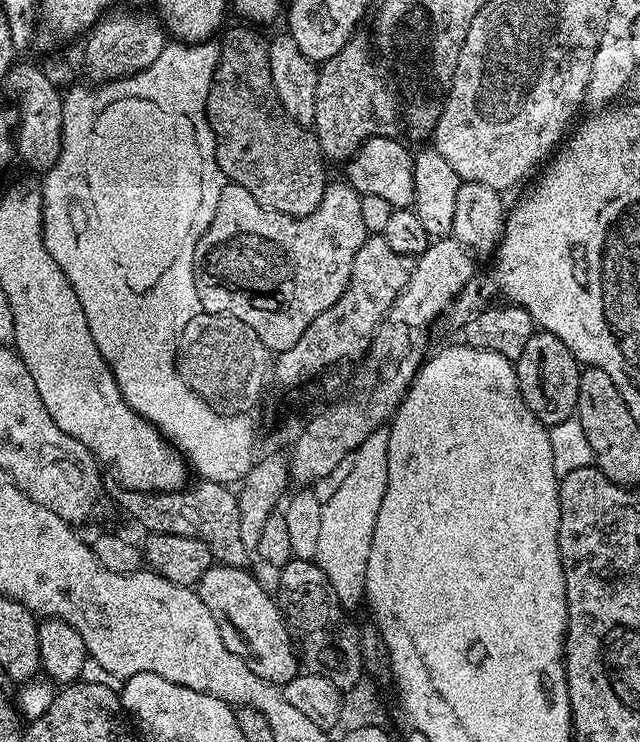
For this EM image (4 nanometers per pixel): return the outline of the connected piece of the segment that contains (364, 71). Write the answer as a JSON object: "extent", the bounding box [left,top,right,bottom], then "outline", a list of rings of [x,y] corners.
{"extent":[314,34,396,162],"outline":[[[363,34],[348,41],[334,58],[323,61],[318,68],[318,94],[314,98],[314,131],[325,161],[347,162],[359,152],[380,128],[380,108],[392,112],[396,96],[386,77],[376,65],[373,45]]]}

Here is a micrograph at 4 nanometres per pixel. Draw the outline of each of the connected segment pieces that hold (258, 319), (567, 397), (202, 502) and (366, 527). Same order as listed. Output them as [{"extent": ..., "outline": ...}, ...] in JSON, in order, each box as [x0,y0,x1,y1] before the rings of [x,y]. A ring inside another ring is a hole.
[{"extent":[194,182,370,354],"outline":[[[231,182],[225,183],[222,194],[218,194],[218,210],[214,210],[214,218],[194,250],[194,286],[198,290],[198,302],[201,309],[209,314],[233,316],[246,322],[246,326],[250,326],[250,330],[254,330],[254,334],[258,334],[258,338],[262,338],[269,353],[279,354],[290,350],[290,346],[294,346],[294,342],[298,342],[298,338],[302,338],[302,334],[306,334],[306,326],[310,326],[310,322],[314,322],[314,318],[318,318],[318,314],[322,314],[322,310],[330,310],[330,306],[334,306],[334,302],[338,302],[338,298],[342,296],[350,282],[354,254],[358,254],[358,250],[362,250],[362,246],[370,235],[366,222],[362,222],[360,198],[361,193],[354,191],[351,184],[330,182],[326,186],[326,190],[322,194],[322,202],[318,206],[318,210],[314,210],[314,214],[291,216],[285,212],[270,210],[266,206],[262,206],[262,202],[258,202],[258,198],[254,198],[254,194],[250,194],[250,190],[246,190],[246,186],[238,186]]]},{"extent":[514,330,582,426],"outline":[[[543,330],[533,332],[530,342],[526,342],[522,354],[514,361],[518,390],[529,410],[537,416],[541,424],[551,426],[563,420],[573,419],[578,402],[578,382],[582,365],[570,354],[566,342],[554,334]]]},{"extent":[121,479,250,568],"outline":[[[197,479],[178,492],[124,490],[121,493],[121,506],[145,528],[145,533],[169,532],[198,538],[206,542],[213,561],[228,564],[231,568],[249,567],[250,550],[242,546],[242,533],[238,527],[237,493],[229,485]]]},{"extent":[315,428,388,610],"outline":[[[388,428],[372,432],[370,438],[356,449],[347,468],[348,473],[341,478],[340,485],[322,503],[322,527],[315,562],[322,574],[330,578],[330,586],[334,586],[340,605],[346,610],[353,610],[366,598],[366,562],[370,562],[374,522],[378,518],[378,506],[382,506],[388,481]]]}]

